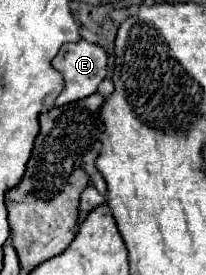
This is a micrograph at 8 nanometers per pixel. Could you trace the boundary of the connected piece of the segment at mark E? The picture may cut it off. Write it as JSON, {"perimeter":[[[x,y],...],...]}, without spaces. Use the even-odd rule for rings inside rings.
{"perimeter":[[[86,40],[70,42],[60,48],[52,66],[58,68],[66,82],[62,94],[56,98],[56,106],[62,106],[96,92],[106,76],[106,52]]]}

